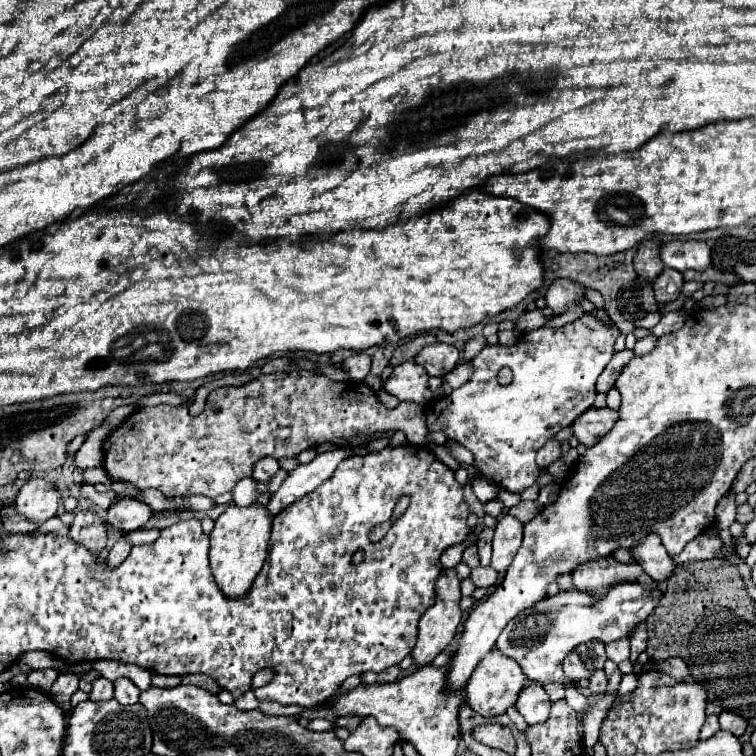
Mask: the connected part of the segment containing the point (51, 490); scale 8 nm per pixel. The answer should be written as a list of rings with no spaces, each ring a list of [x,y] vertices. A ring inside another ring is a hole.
[[[29,478],[17,498],[15,498],[15,510],[23,516],[27,516],[31,522],[43,524],[45,520],[53,518],[59,508],[61,492],[55,484],[43,478]]]

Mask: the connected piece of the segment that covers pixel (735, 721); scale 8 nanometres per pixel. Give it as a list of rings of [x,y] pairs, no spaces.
[[[723,710],[721,714],[719,714],[719,724],[721,724],[721,730],[727,730],[727,732],[731,732],[733,736],[741,736],[743,732],[745,732],[745,728],[747,728],[747,720],[743,718],[743,716],[739,716],[739,714],[735,714],[735,712],[729,712],[729,710]]]

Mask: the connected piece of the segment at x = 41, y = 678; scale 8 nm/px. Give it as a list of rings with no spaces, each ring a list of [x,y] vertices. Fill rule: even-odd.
[[[33,670],[29,676],[27,676],[27,686],[29,688],[35,688],[35,690],[41,690],[41,692],[49,692],[51,690],[51,684],[55,682],[55,678],[59,676],[57,670]]]

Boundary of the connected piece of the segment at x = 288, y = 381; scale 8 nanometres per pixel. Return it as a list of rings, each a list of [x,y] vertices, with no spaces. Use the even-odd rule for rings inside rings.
[[[291,368],[291,372],[261,374],[245,386],[225,386],[213,390],[203,414],[195,418],[189,416],[187,406],[141,408],[105,440],[103,452],[105,470],[117,482],[129,482],[141,490],[157,488],[167,498],[187,498],[193,494],[213,498],[223,492],[231,492],[239,480],[249,478],[253,464],[259,458],[295,458],[301,450],[323,442],[347,442],[361,436],[373,436],[375,432],[381,434],[395,430],[403,430],[409,444],[431,444],[427,416],[421,404],[401,402],[395,410],[389,410],[377,400],[375,392],[365,382],[333,382],[323,374]]]

